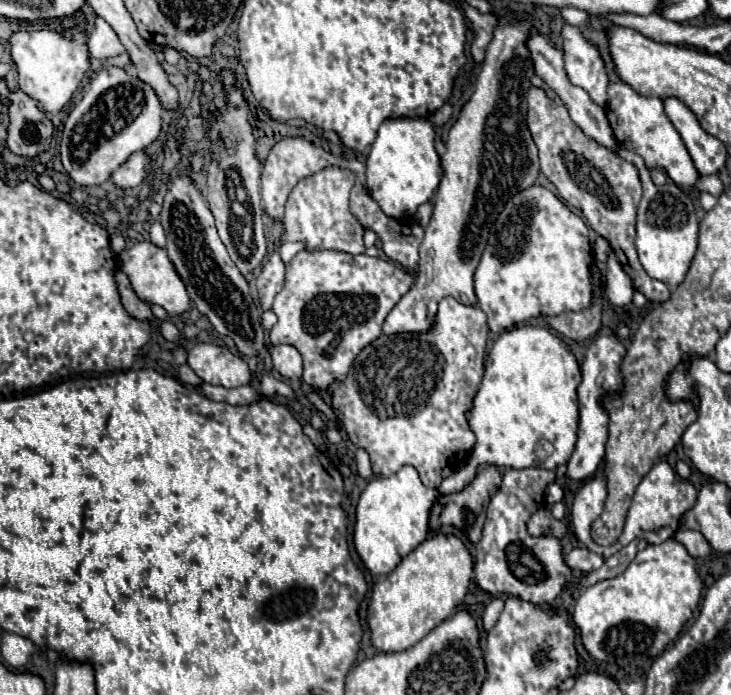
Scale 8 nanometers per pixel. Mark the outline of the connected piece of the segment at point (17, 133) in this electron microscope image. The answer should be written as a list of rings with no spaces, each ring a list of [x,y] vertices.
[[[22,90],[10,94],[10,126],[8,126],[8,148],[16,156],[34,158],[48,150],[52,138],[52,122],[40,112],[36,102]]]

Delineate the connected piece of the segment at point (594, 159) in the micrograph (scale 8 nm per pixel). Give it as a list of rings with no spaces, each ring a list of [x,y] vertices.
[[[532,88],[528,92],[528,128],[540,152],[542,174],[558,188],[560,196],[582,210],[584,218],[596,234],[606,238],[612,250],[622,250],[622,264],[634,282],[634,288],[642,292],[652,304],[668,300],[670,290],[664,282],[650,278],[636,254],[634,234],[636,234],[636,210],[642,198],[642,184],[638,178],[638,168],[620,158],[618,154],[606,150],[592,142],[570,118],[566,106],[550,100],[542,88]]]

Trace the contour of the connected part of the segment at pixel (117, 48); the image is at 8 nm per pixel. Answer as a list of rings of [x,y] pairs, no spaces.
[[[94,14],[92,18],[92,36],[88,36],[88,52],[96,60],[106,60],[110,56],[118,56],[124,52],[124,46],[120,44],[116,32],[110,28],[106,20]]]

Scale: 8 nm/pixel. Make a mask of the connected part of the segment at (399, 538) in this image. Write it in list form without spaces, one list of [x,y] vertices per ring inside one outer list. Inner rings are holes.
[[[404,466],[388,478],[374,478],[360,494],[354,524],[354,548],[372,576],[386,576],[428,536],[428,516],[438,492],[426,488],[416,468]]]

